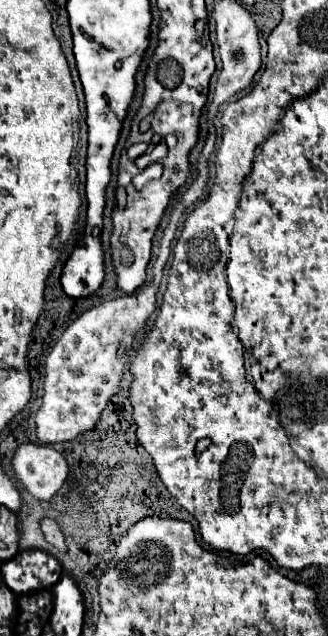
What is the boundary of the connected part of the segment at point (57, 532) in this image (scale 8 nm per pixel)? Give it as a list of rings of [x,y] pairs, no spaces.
[[[43,518],[43,520],[41,520],[41,530],[43,530],[45,540],[47,540],[49,544],[53,544],[53,546],[55,546],[57,550],[61,550],[61,552],[67,552],[63,532],[61,532],[59,524],[57,524],[53,518]]]

